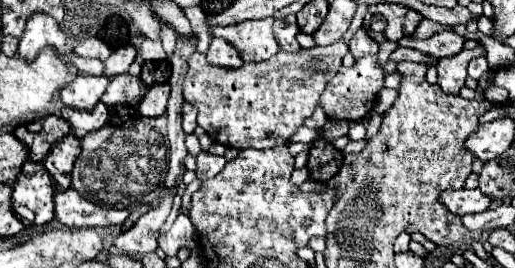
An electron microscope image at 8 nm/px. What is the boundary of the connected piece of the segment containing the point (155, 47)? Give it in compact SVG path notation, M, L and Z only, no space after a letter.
M145 39L139 47L139 53L145 61L159 61L159 59L167 59L167 53L161 47L161 41L153 41L153 39Z

